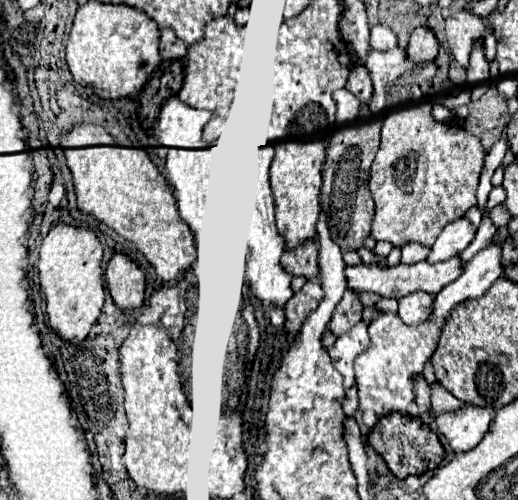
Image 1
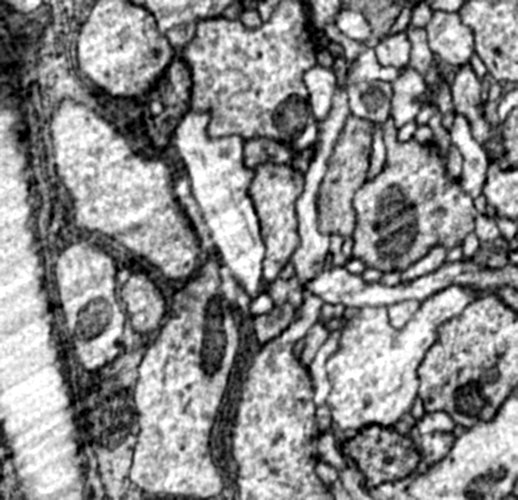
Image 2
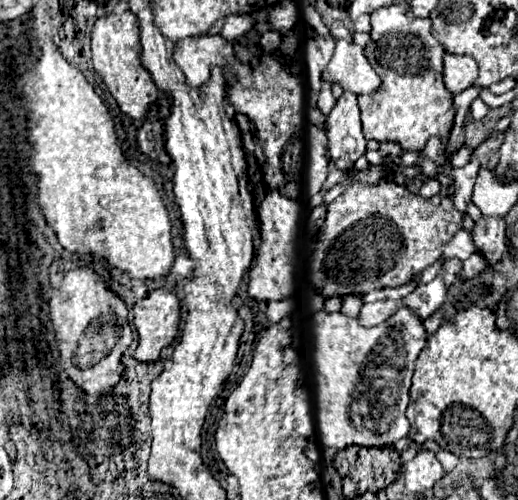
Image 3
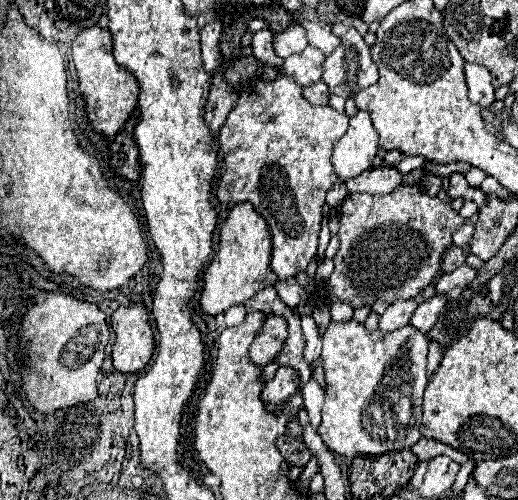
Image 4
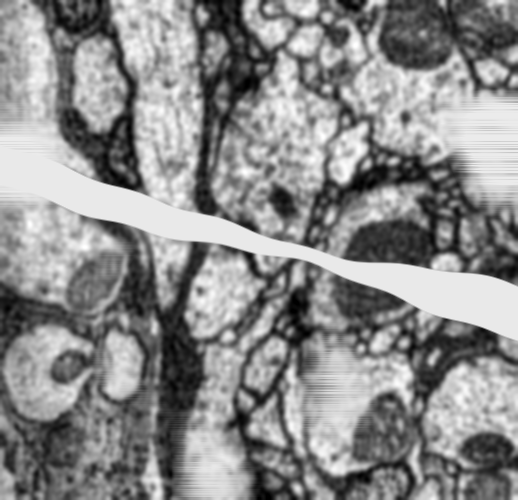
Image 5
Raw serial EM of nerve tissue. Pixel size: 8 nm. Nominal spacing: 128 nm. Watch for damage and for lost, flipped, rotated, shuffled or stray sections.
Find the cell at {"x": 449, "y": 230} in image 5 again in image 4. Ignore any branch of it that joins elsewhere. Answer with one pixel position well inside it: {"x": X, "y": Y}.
{"x": 455, "y": 257}

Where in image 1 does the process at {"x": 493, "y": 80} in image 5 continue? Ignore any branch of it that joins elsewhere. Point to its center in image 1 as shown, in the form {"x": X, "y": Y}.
{"x": 462, "y": 31}

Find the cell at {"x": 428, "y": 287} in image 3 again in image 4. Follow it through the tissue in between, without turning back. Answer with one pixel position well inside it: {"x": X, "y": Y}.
{"x": 425, "y": 317}

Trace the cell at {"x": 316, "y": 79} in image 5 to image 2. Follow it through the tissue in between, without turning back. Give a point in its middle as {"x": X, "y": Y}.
{"x": 348, "y": 165}

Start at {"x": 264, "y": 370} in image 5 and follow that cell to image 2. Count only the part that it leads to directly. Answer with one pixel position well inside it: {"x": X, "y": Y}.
{"x": 267, "y": 327}

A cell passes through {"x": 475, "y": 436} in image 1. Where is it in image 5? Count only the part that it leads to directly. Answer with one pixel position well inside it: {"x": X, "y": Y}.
{"x": 427, "y": 499}

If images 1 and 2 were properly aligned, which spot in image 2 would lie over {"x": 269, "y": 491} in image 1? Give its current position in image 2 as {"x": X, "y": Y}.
{"x": 252, "y": 494}

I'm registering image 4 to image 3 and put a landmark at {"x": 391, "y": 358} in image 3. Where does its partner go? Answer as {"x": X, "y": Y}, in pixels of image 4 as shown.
{"x": 409, "y": 357}

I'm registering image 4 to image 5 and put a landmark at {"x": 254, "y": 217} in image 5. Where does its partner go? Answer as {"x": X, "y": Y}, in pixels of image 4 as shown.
{"x": 252, "y": 225}

